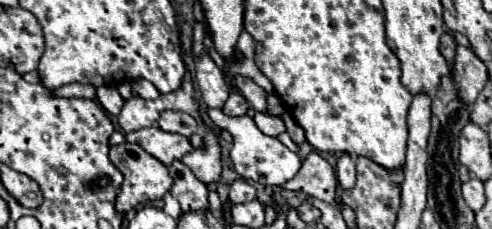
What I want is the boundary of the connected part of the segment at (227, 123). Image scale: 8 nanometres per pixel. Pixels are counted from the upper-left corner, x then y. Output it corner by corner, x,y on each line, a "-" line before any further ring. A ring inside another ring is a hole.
208,110
208,114
216,126
220,126
222,130
232,134
234,146
230,150
230,158
232,158
232,164
234,164
234,170
238,172
238,176
252,180
252,182
260,182
264,186
282,186
284,182
294,178
296,172
300,170
298,154
290,152
278,138
264,136
256,128
256,124
250,116
228,116
222,110

